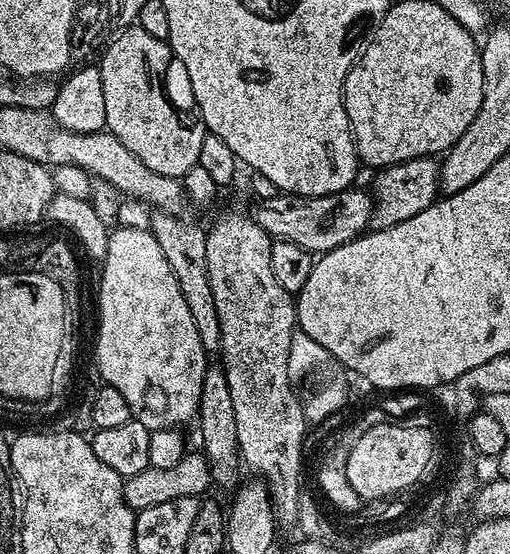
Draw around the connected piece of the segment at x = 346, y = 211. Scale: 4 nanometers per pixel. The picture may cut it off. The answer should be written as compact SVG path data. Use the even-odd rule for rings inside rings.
M351 187L332 195L305 197L295 193L278 192L275 197L261 202L256 220L271 238L296 243L309 253L321 255L363 236L370 224L374 198L359 187Z

